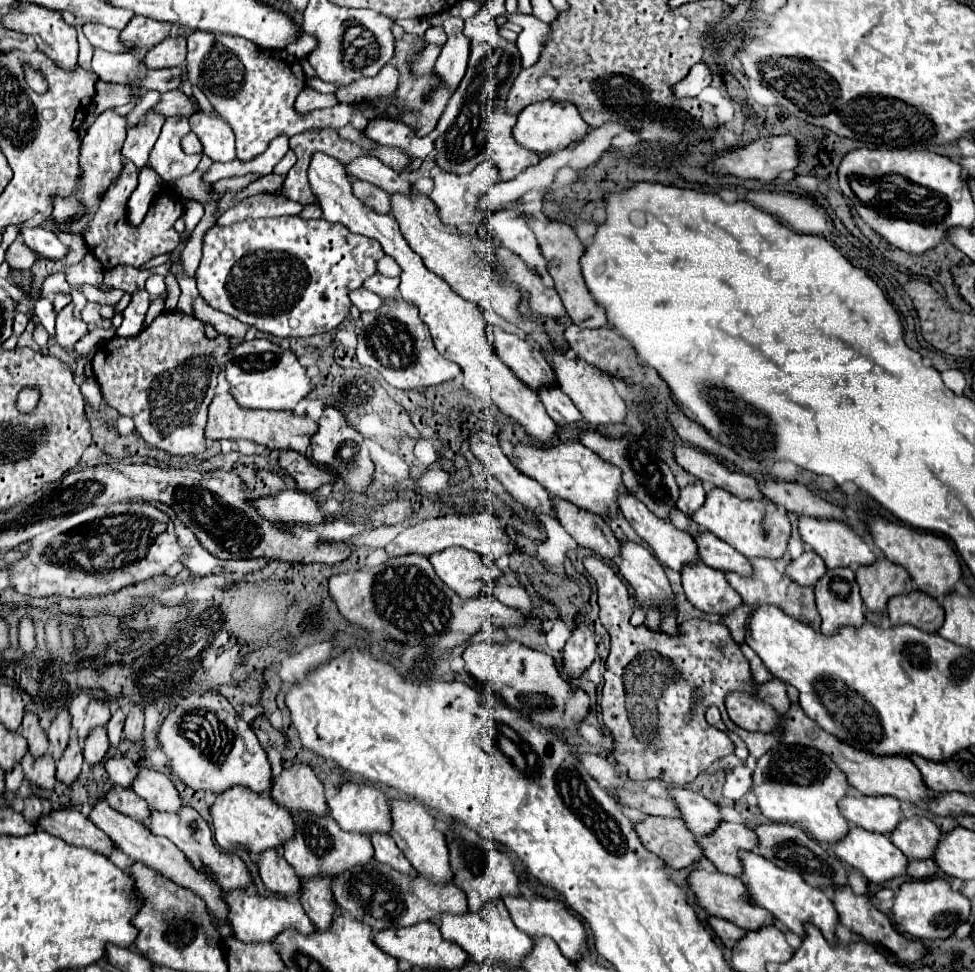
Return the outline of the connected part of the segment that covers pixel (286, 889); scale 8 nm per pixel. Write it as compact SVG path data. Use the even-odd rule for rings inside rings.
M266 850L258 854L258 872L268 890L274 894L292 898L300 894L300 878L296 876L294 868L286 864L284 856L278 850Z

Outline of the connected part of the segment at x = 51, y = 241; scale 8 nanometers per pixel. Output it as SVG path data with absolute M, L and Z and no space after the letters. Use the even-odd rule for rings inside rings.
M20 228L20 236L24 240L24 244L48 258L64 258L66 256L66 246L60 242L60 238L44 228Z

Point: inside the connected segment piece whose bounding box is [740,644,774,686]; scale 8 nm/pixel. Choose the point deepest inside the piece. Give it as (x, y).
(759, 673)

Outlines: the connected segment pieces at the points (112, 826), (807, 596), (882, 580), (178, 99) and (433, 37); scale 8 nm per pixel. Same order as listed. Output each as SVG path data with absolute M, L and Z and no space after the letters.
M98 800L98 802L94 804L94 808L92 808L92 812L90 812L90 820L92 820L98 828L102 828L102 830L112 838L112 842L114 842L124 854L128 854L132 860L144 862L148 868L160 872L162 876L170 878L172 882L176 882L176 884L180 884L180 886L190 888L192 892L196 892L196 894L210 906L208 910L210 910L210 912L214 914L214 918L218 920L222 938L232 936L230 926L226 924L226 918L224 918L226 912L228 912L228 908L226 908L226 904L224 904L224 900L222 900L222 888L220 888L210 876L206 876L206 874L202 874L202 872L196 872L196 870L192 868L192 864L184 858L184 854L182 854L174 844L170 844L170 840L160 838L160 836L154 836L142 822L138 822L138 820L126 816L126 814L114 812L114 808L110 808L110 804L108 804L106 800Z
M750 558L750 564L754 564L754 576L744 578L734 572L726 572L726 580L742 596L742 600L746 604L750 604L752 608L758 608L762 604L774 604L774 606L782 608L784 612L788 612L792 618L802 620L804 624L812 626L814 630L820 630L820 616L818 616L818 610L814 604L814 588L794 584L790 580L790 576L786 576L774 568L774 562L770 558Z
M886 558L868 566L858 566L856 582L866 608L872 612L882 612L892 596L912 590L910 574Z
M166 92L166 94L160 96L160 100L158 100L150 110L156 112L156 114L160 114L160 116L164 116L164 118L174 116L174 114L178 114L178 112L190 116L190 114L194 112L194 104L192 104L192 100L190 100L186 94L182 94L182 92Z
M430 26L428 30L426 30L426 40L430 42L430 44L446 44L446 34L444 34L444 28L442 26Z

